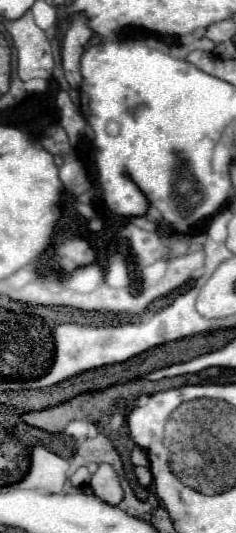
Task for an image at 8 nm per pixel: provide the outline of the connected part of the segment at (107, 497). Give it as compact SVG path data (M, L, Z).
M99 464L97 472L91 478L91 488L97 498L109 504L119 504L123 500L123 488L111 464Z

